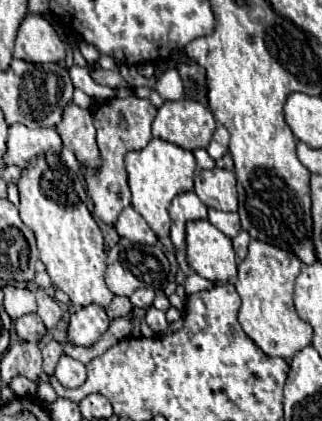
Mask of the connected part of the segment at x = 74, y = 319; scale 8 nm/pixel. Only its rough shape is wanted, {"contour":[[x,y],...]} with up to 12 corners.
{"contour":[[99,305],[69,317],[67,341],[91,347],[107,331],[111,319]]}

